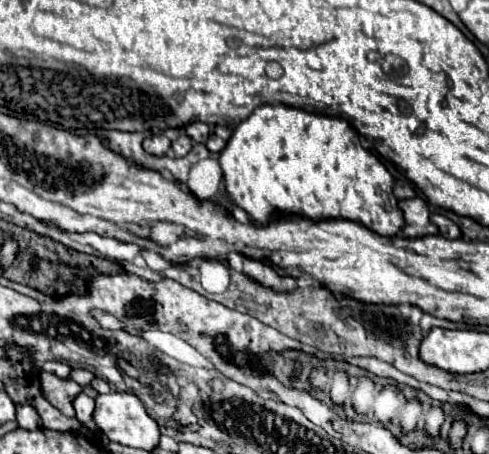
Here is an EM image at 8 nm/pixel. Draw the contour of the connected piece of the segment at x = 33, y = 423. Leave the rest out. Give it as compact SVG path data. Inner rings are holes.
M20 404L18 406L16 420L18 420L18 426L20 428L26 428L26 430L34 430L34 428L40 428L42 426L42 420L38 420L36 408L30 406L30 404Z

